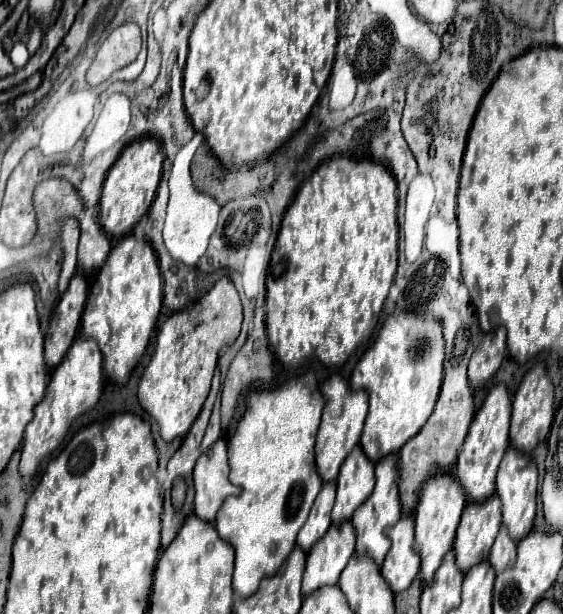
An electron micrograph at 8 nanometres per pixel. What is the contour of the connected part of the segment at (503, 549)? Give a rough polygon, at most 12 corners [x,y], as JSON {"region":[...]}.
{"region":[[506,527],[492,545],[488,561],[496,573],[516,563],[516,543]]}

